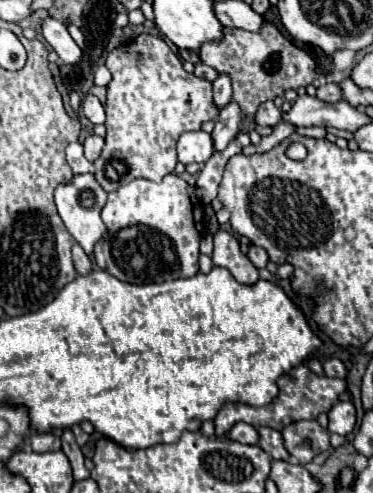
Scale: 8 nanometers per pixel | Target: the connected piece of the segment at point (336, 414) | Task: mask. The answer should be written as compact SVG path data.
M339 402L329 412L329 432L347 436L355 428L355 406L351 402Z

